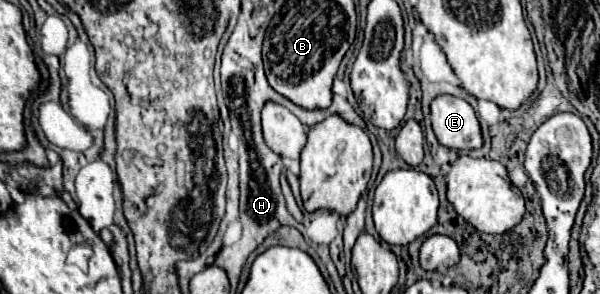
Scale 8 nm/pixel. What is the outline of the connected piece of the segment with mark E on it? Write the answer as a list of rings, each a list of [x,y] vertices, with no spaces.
[[[438,96],[432,106],[432,128],[438,142],[446,148],[482,148],[482,130],[474,108],[456,96]]]

